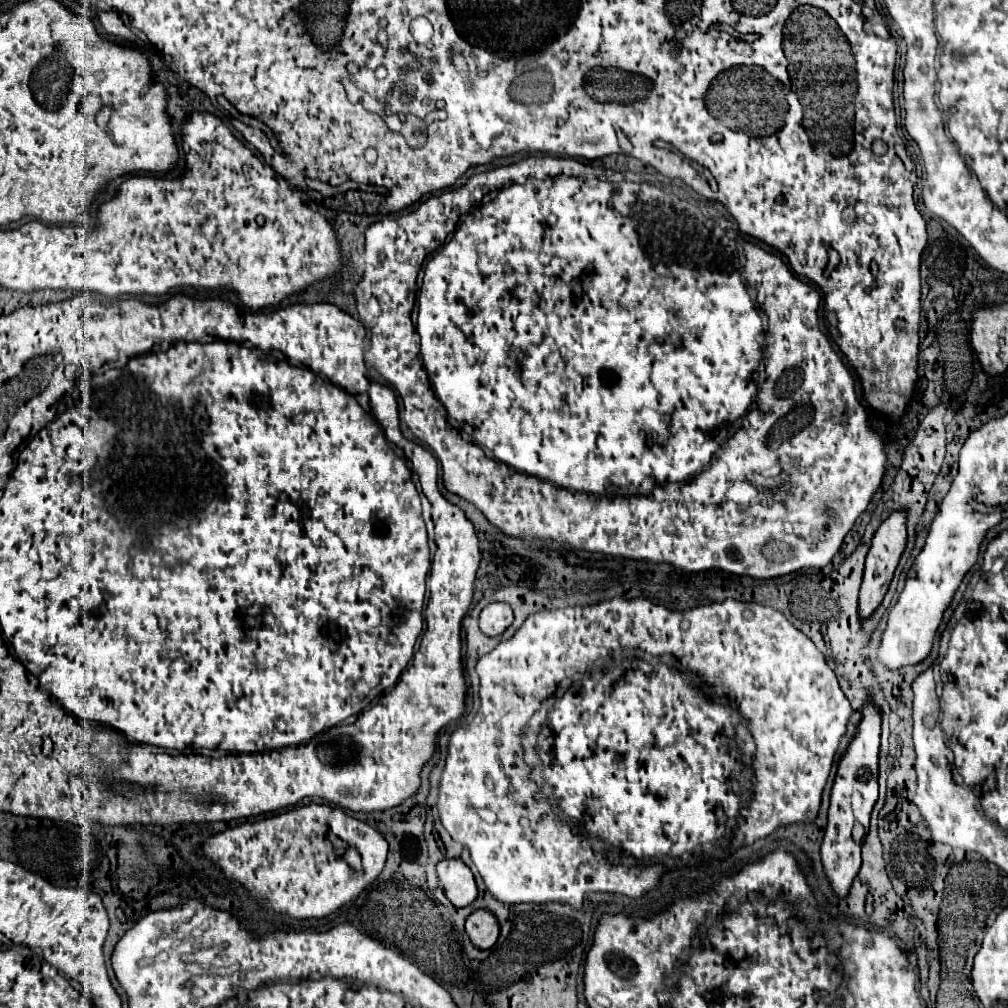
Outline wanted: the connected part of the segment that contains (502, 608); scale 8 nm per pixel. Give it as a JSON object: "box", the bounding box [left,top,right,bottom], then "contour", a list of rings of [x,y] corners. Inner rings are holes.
{"box":[480,602,514,636],"contour":[[[502,602],[488,604],[480,612],[480,630],[486,636],[500,636],[512,624],[512,620],[514,620],[514,616],[512,616],[512,608],[508,604],[502,604]]]}

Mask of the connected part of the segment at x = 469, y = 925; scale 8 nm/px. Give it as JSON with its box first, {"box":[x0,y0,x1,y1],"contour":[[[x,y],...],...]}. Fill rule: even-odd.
{"box":[466,910,500,950],"contour":[[[474,910],[466,920],[466,932],[476,948],[488,950],[500,936],[500,924],[490,910]]]}

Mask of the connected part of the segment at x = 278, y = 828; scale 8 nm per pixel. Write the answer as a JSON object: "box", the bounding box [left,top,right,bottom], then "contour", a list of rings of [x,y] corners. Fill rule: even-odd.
{"box":[200,804,388,920],"contour":[[[308,804],[216,834],[204,842],[200,852],[218,864],[226,876],[248,888],[258,904],[298,920],[324,918],[354,900],[354,896],[358,896],[358,892],[362,892],[362,888],[366,888],[366,884],[370,884],[384,868],[388,842],[378,830],[366,822],[358,822],[360,820],[354,820],[334,806]],[[328,830],[340,840],[350,834],[350,840],[346,842],[360,852],[362,872],[350,868],[342,852],[336,852],[332,842],[326,840]]]}

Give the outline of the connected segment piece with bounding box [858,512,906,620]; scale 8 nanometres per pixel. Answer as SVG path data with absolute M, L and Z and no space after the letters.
M896 512L892 514L876 532L874 540L872 540L872 548L866 556L866 570L864 570L864 580L862 580L862 588L860 588L860 598L858 598L858 618L860 620L868 620L880 606L882 598L888 592L890 580L894 576L894 570L898 566L898 560L904 552L906 546L906 514L904 512Z

